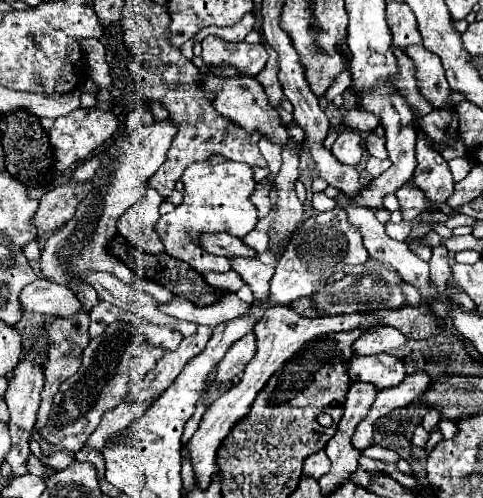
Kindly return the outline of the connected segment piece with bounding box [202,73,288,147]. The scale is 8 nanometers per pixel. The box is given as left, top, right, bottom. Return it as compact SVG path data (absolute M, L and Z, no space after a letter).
M204 73L204 89L208 93L216 93L214 99L214 109L218 109L218 113L222 113L224 117L228 117L230 121L234 121L236 125L244 127L246 131L258 131L262 135L270 135L274 143L278 145L286 145L288 143L288 131L282 125L276 109L268 103L268 97L262 89L262 85L254 79L254 77L234 77L234 79L222 79L222 77L214 77L210 73Z

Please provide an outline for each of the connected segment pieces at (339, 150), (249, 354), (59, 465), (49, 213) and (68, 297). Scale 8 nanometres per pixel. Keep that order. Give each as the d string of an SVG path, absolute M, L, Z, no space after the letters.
M352 129L340 131L332 145L332 153L334 153L334 157L338 157L338 161L342 161L346 165L358 165L364 155L360 133L356 133Z
M250 331L250 333L246 333L246 337L238 339L234 345L230 345L224 359L218 363L216 383L228 383L234 379L234 375L242 375L244 367L250 363L254 353L256 353L256 337Z
M58 451L49 457L41 457L42 463L54 467L57 471L65 469L74 461L74 456L68 452Z
M70 181L68 185L60 185L46 191L40 199L36 217L32 217L32 225L36 227L38 235L52 233L66 221L70 221L76 213L78 203L82 201L82 197L86 197L90 189L92 189L90 183L78 185L76 181Z
M46 279L30 283L20 293L20 301L24 311L36 311L52 317L70 317L82 311L82 303L66 285L58 285Z

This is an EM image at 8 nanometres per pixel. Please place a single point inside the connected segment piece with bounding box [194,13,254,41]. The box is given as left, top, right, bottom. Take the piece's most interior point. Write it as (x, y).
(237, 32)

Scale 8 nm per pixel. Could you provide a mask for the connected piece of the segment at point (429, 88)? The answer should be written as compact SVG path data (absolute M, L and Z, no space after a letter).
M412 45L410 49L406 49L406 55L416 67L416 81L422 97L432 105L432 109L448 109L452 93L440 65L440 57L430 53L422 45Z

